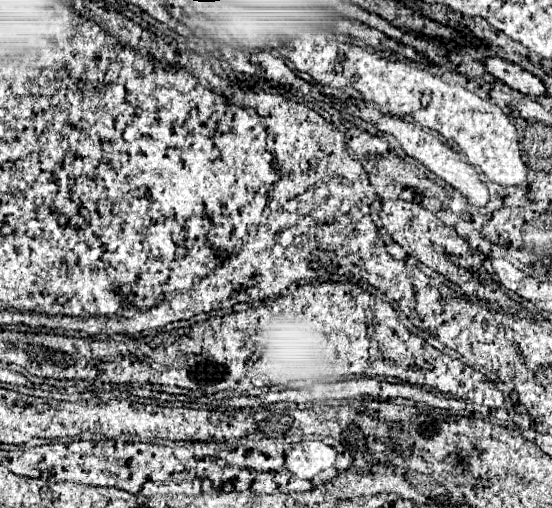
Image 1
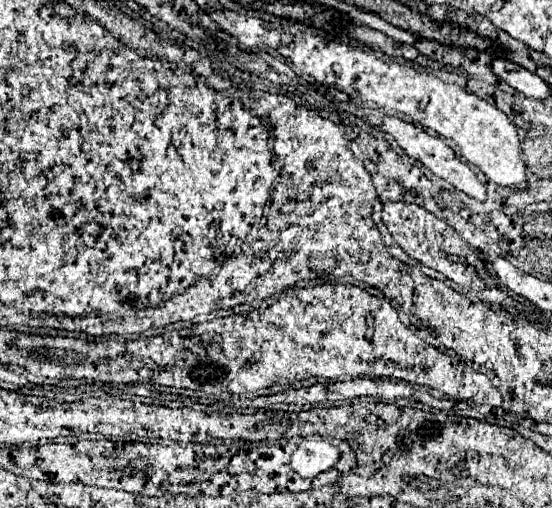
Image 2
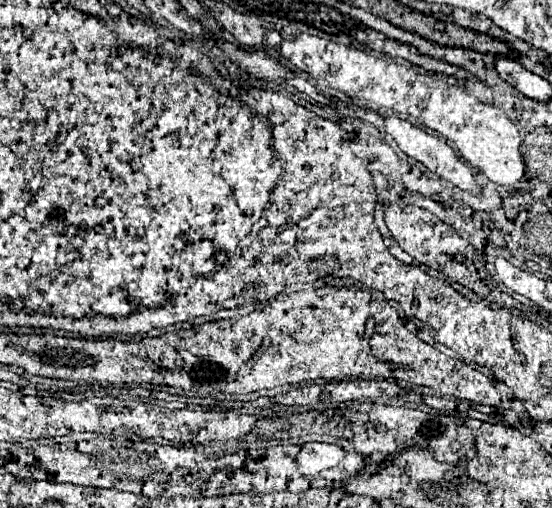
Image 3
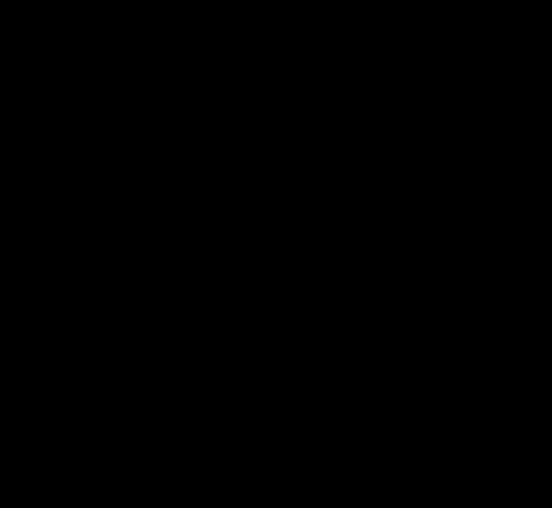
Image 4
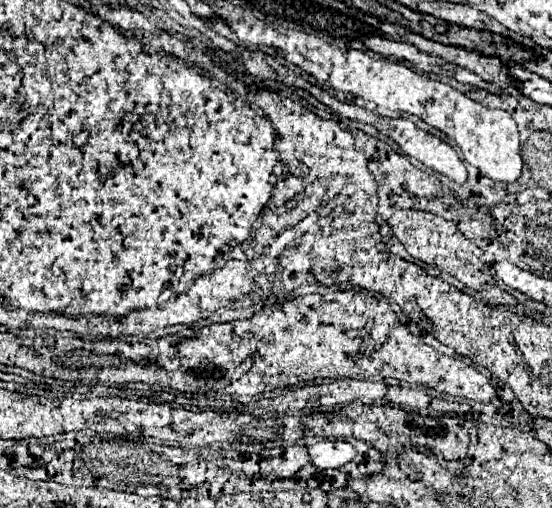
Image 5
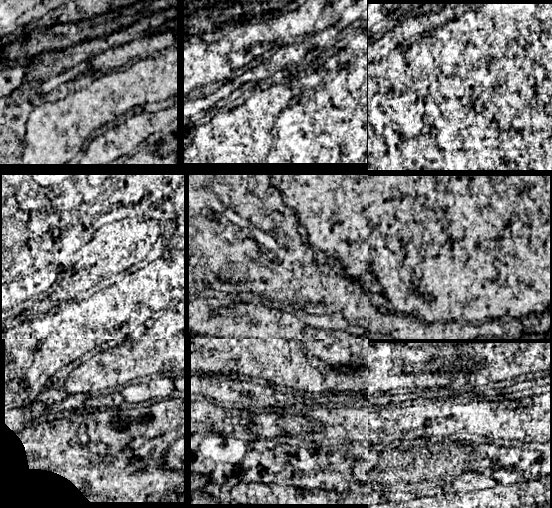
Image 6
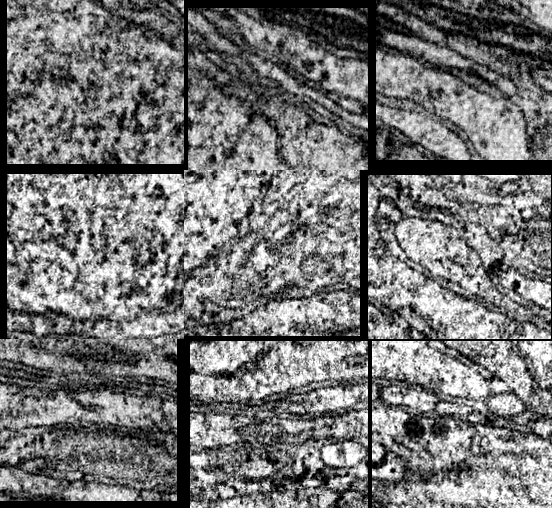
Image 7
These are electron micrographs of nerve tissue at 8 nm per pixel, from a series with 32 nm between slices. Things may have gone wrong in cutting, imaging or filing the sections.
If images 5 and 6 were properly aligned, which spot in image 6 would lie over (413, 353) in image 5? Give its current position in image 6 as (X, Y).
(142, 347)

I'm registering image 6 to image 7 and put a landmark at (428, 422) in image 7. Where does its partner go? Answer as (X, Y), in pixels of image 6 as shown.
(131, 414)

